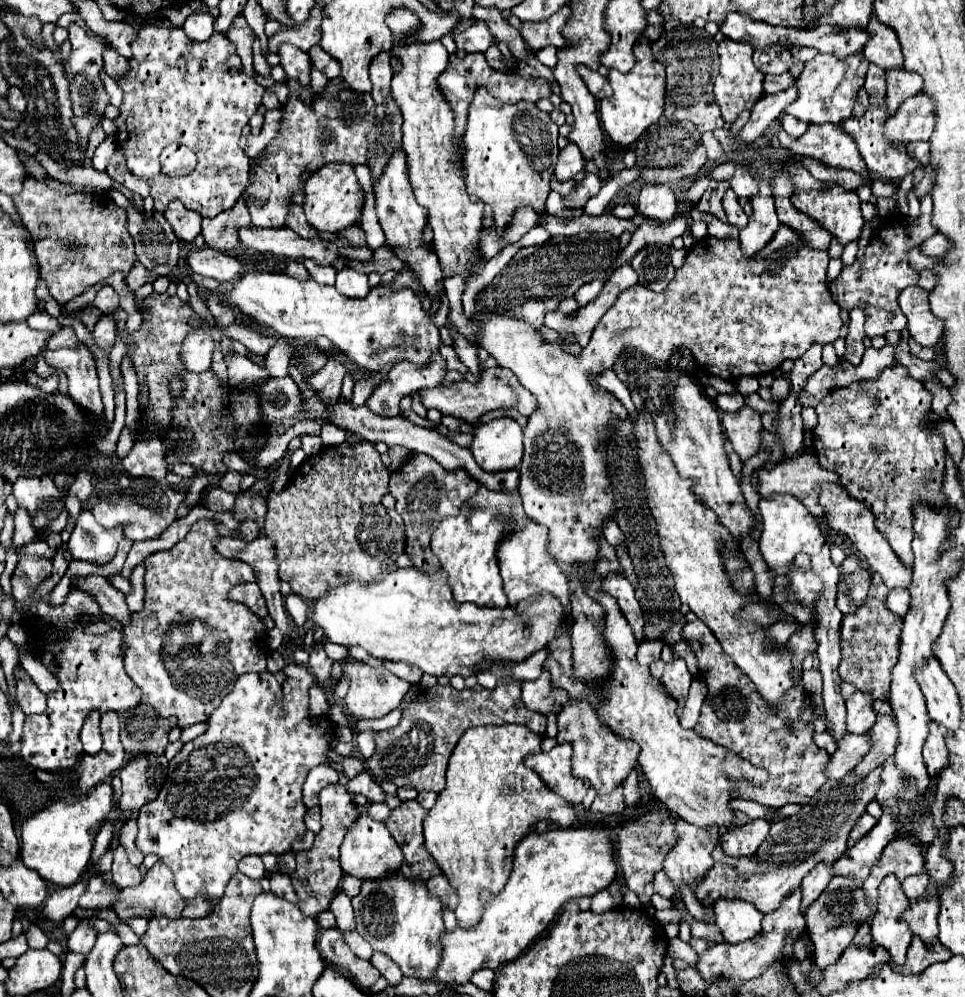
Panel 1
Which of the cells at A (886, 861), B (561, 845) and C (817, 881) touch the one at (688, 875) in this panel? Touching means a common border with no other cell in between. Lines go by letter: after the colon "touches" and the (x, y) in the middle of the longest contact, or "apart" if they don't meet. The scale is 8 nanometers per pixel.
A: apart
B: apart
C: apart

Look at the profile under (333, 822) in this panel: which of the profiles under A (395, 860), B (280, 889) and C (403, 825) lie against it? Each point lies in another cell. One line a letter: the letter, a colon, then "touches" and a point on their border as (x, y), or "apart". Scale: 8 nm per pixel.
A: touches (342, 843)
B: touches (294, 888)
C: apart

